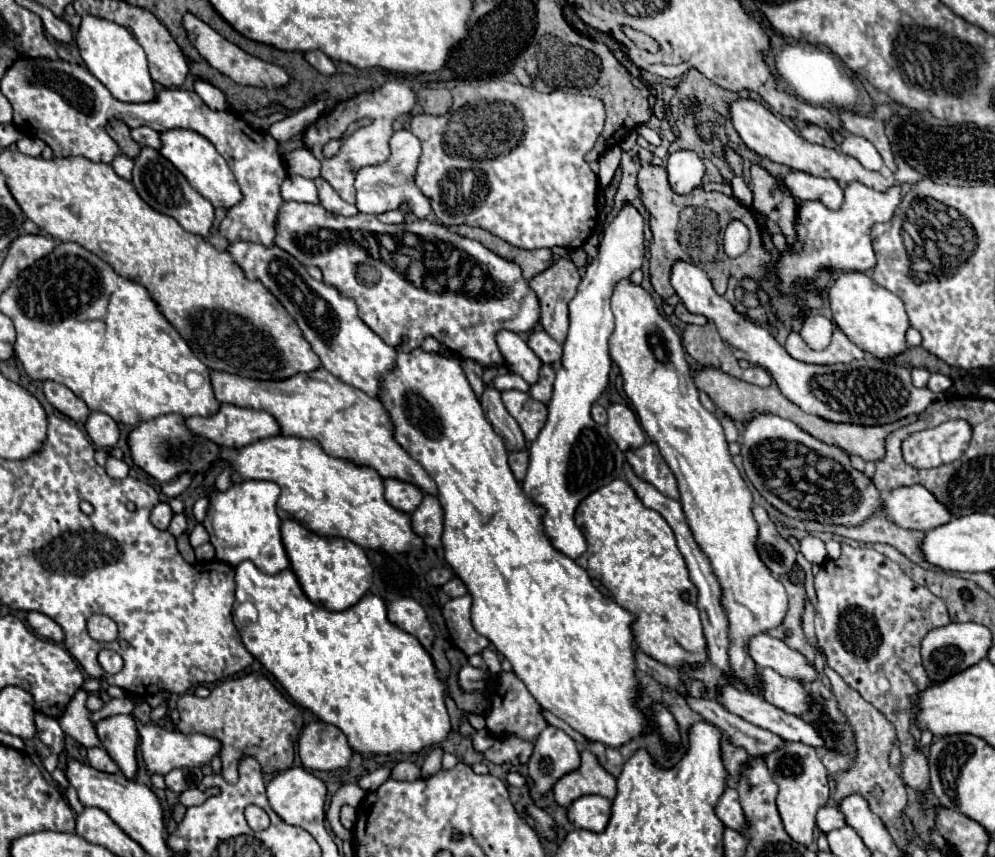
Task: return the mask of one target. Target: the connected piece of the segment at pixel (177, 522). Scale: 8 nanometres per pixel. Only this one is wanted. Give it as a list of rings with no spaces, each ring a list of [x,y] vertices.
[[[175,514],[173,520],[171,520],[171,524],[169,524],[169,532],[175,534],[175,536],[179,536],[179,534],[185,532],[185,528],[187,528],[187,518],[183,514]]]

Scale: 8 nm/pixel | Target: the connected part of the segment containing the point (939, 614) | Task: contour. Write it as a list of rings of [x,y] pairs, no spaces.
[[[841,544],[841,556],[837,560],[827,560],[821,566],[821,574],[815,576],[817,606],[815,606],[815,634],[817,642],[825,654],[825,662],[835,670],[851,688],[855,688],[869,704],[873,704],[893,726],[899,738],[901,750],[901,778],[903,784],[913,788],[919,794],[929,792],[929,764],[921,748],[917,748],[915,738],[911,736],[911,718],[917,694],[929,684],[927,672],[921,666],[919,646],[923,636],[939,626],[951,622],[947,606],[925,586],[915,584],[895,562],[887,556],[875,552],[873,548],[853,548]]]

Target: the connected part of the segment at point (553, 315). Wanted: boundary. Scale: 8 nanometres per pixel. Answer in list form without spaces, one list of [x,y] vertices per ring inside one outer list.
[[[555,260],[551,268],[529,280],[541,300],[541,326],[557,342],[567,338],[567,304],[579,286],[579,270],[571,260]]]

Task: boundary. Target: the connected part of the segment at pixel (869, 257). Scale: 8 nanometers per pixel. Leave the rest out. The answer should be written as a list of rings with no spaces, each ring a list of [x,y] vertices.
[[[851,182],[845,186],[843,190],[845,194],[845,200],[841,204],[839,210],[829,210],[827,206],[819,204],[819,202],[799,202],[799,208],[797,208],[797,216],[795,216],[795,242],[793,244],[787,244],[785,236],[783,234],[773,234],[771,240],[779,252],[779,258],[775,262],[775,274],[777,274],[777,290],[783,294],[783,296],[793,296],[797,300],[797,306],[799,306],[799,318],[805,320],[805,312],[809,310],[807,304],[803,302],[801,298],[801,292],[803,290],[809,290],[809,292],[815,292],[817,290],[817,276],[821,270],[841,270],[841,272],[865,272],[869,268],[875,266],[875,252],[873,252],[873,246],[871,246],[871,226],[875,222],[887,222],[891,220],[895,208],[899,206],[901,202],[901,186],[893,186],[889,188],[887,192],[877,192],[869,186],[863,186],[859,182]]]

